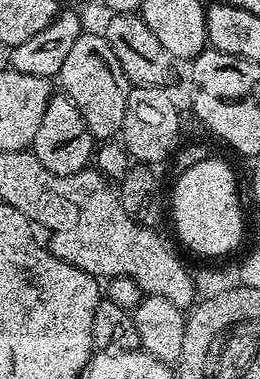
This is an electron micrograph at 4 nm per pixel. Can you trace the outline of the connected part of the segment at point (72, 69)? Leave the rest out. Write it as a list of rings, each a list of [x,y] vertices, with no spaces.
[[[83,32],[76,43],[72,43],[72,51],[68,51],[64,58],[64,67],[60,67],[57,80],[62,81],[61,92],[70,97],[72,103],[76,103],[80,115],[84,115],[84,123],[95,142],[106,143],[121,134],[132,86],[112,47],[108,47],[105,36]]]

